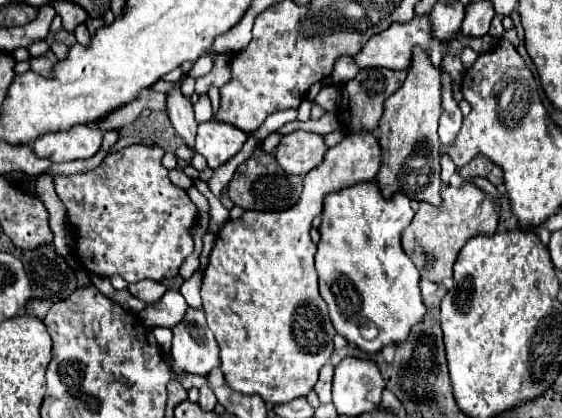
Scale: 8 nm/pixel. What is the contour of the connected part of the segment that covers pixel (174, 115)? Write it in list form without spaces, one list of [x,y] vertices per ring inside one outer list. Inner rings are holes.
[[[180,84],[174,86],[174,90],[168,92],[168,118],[178,132],[178,136],[184,140],[186,146],[194,148],[194,136],[198,122],[194,120],[194,108],[188,98],[182,96]]]

